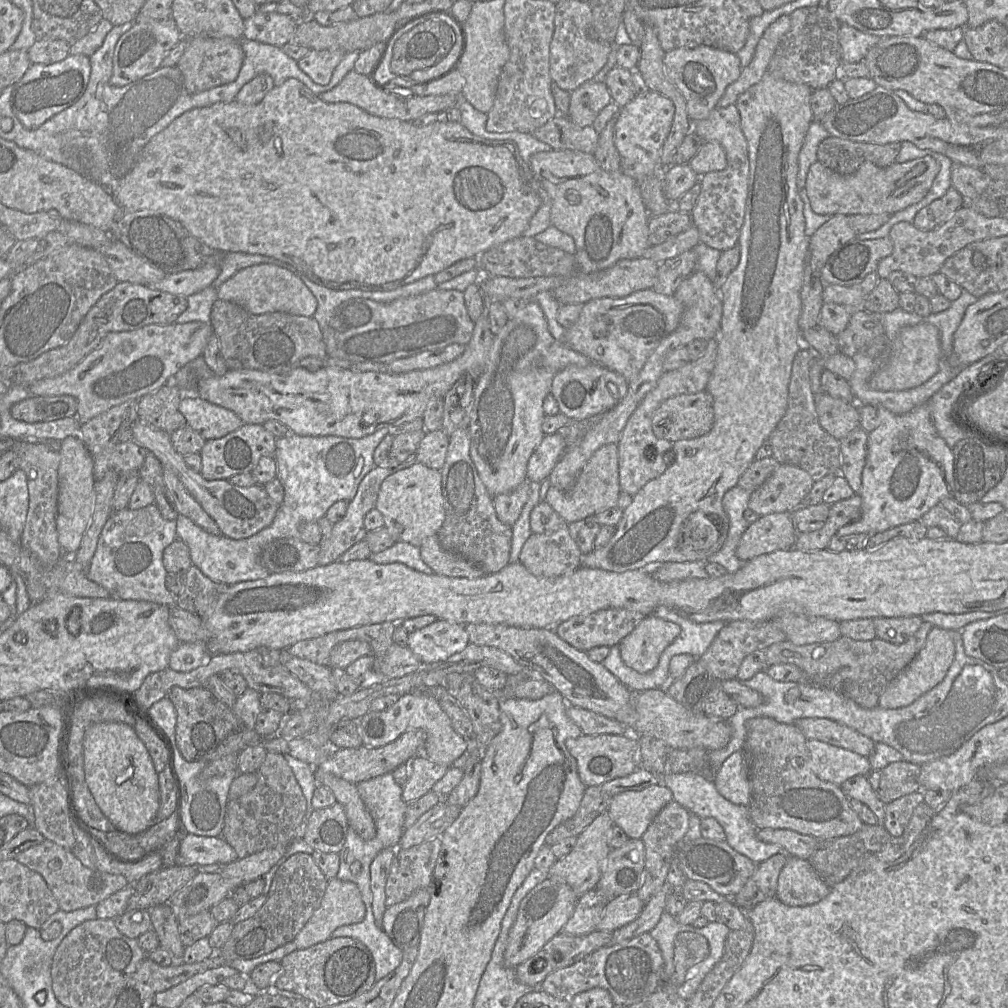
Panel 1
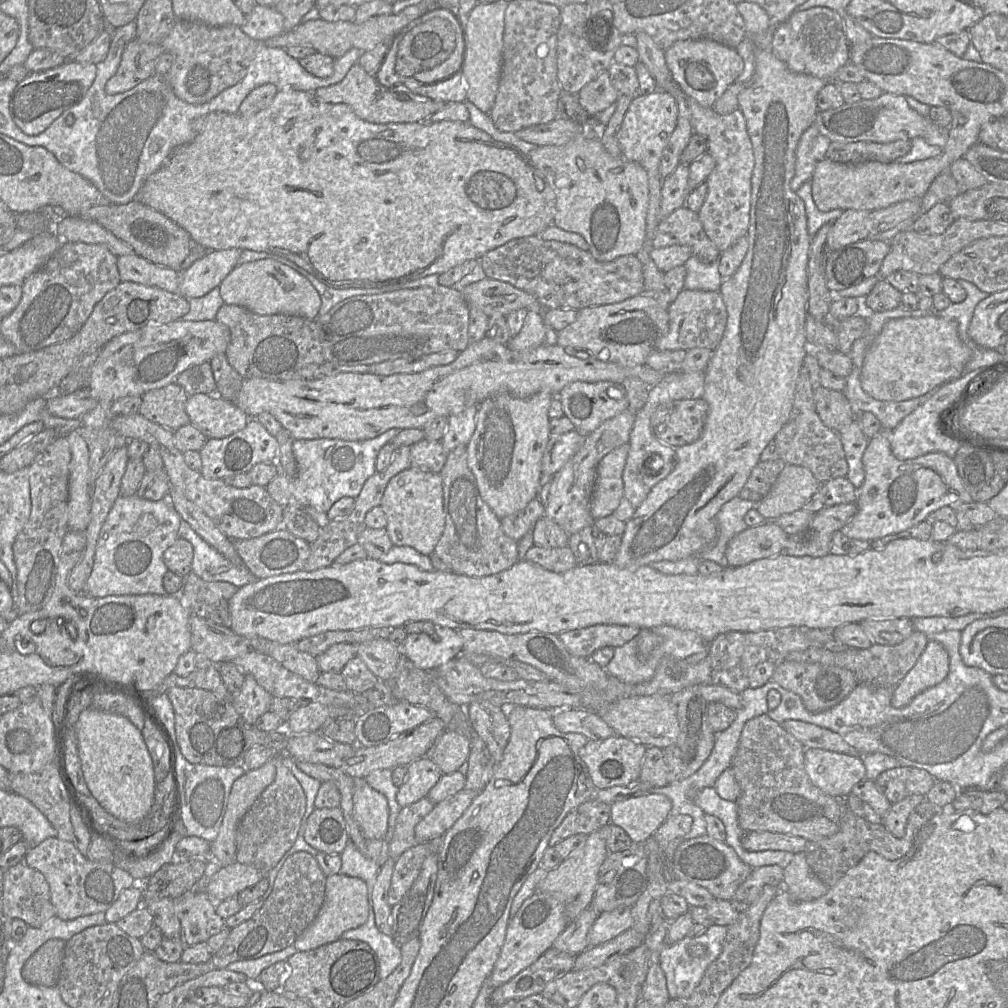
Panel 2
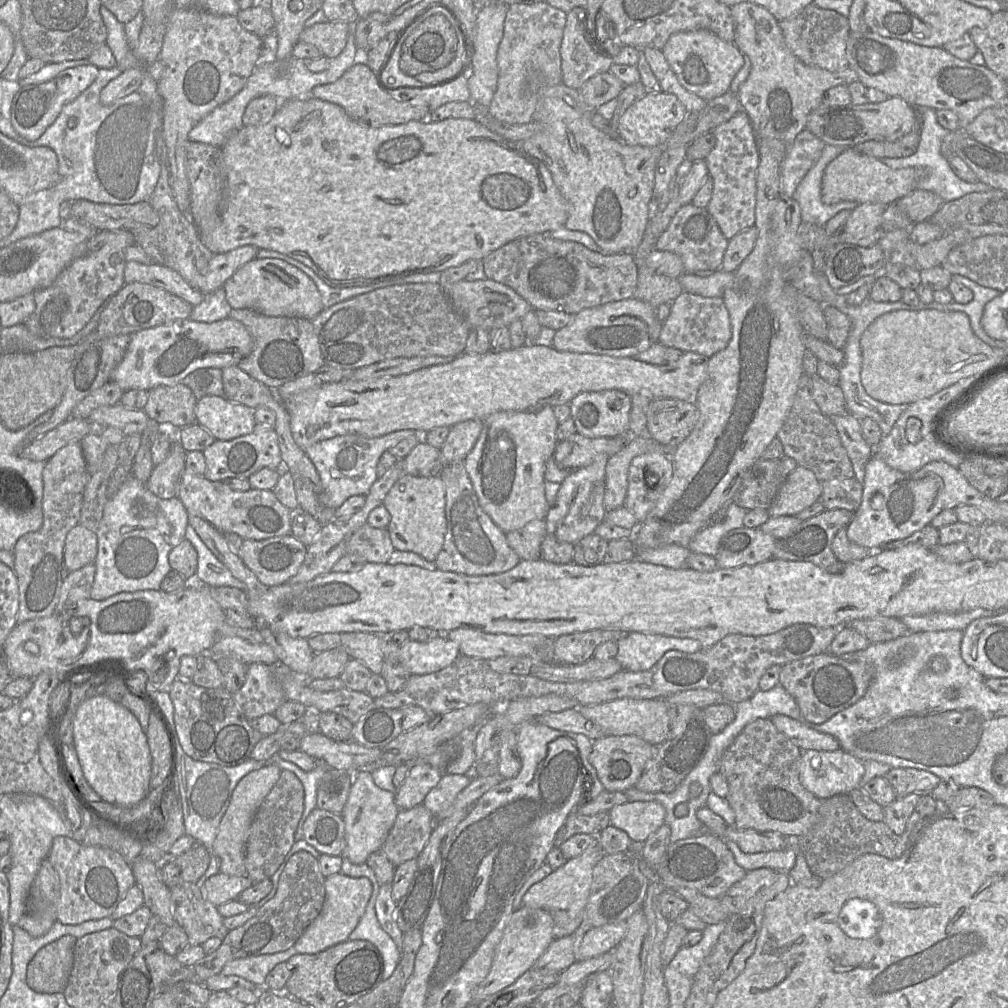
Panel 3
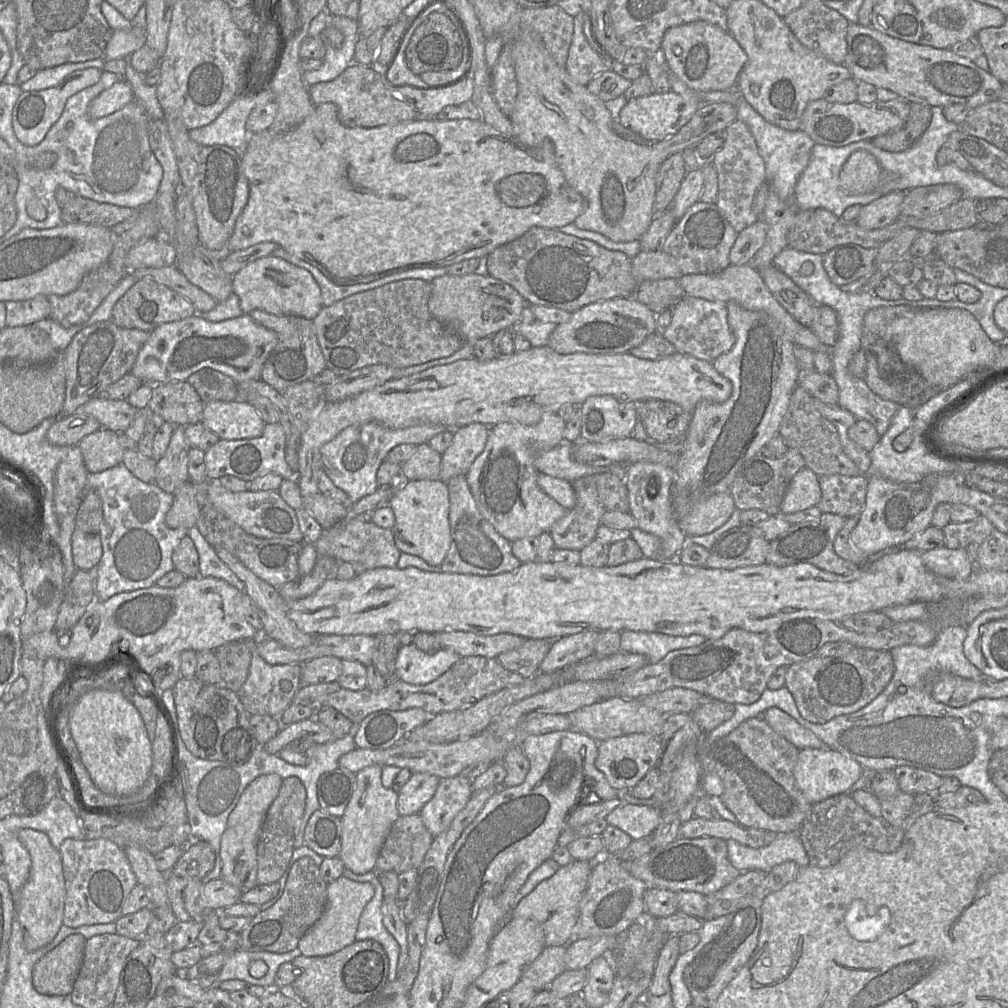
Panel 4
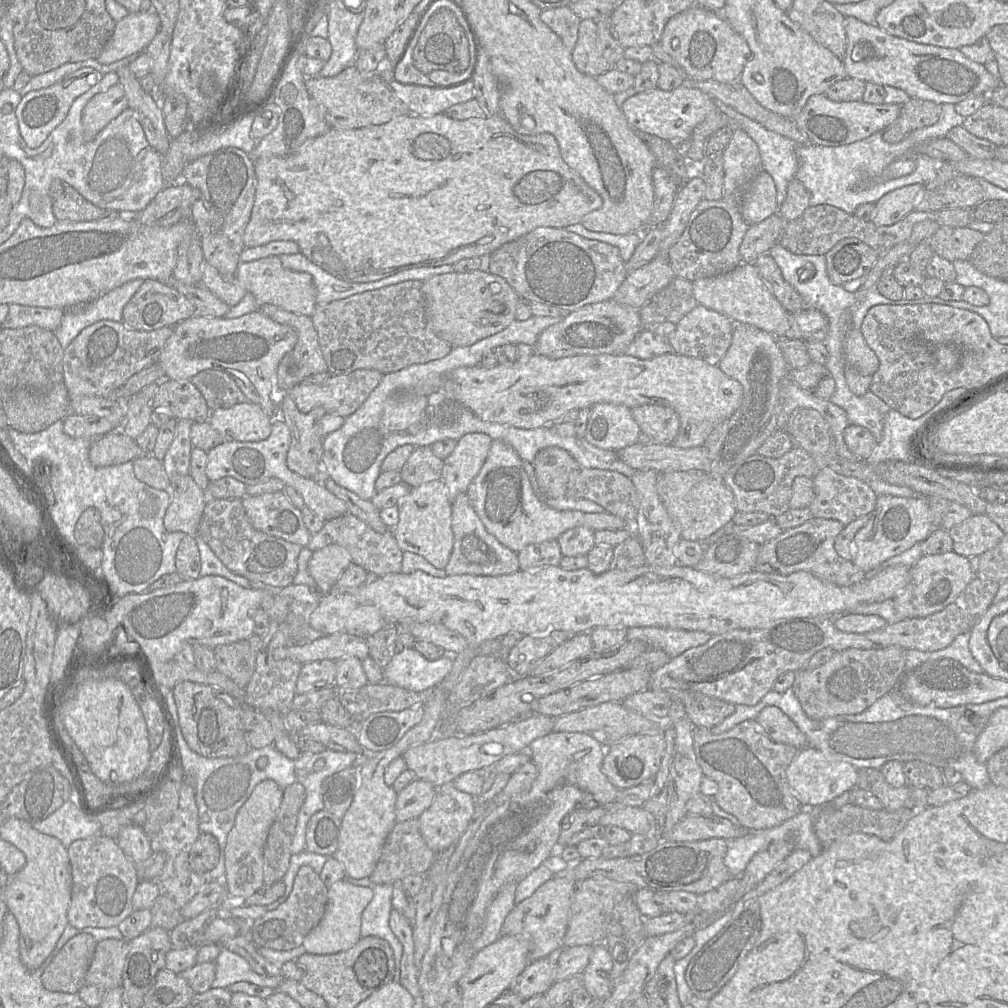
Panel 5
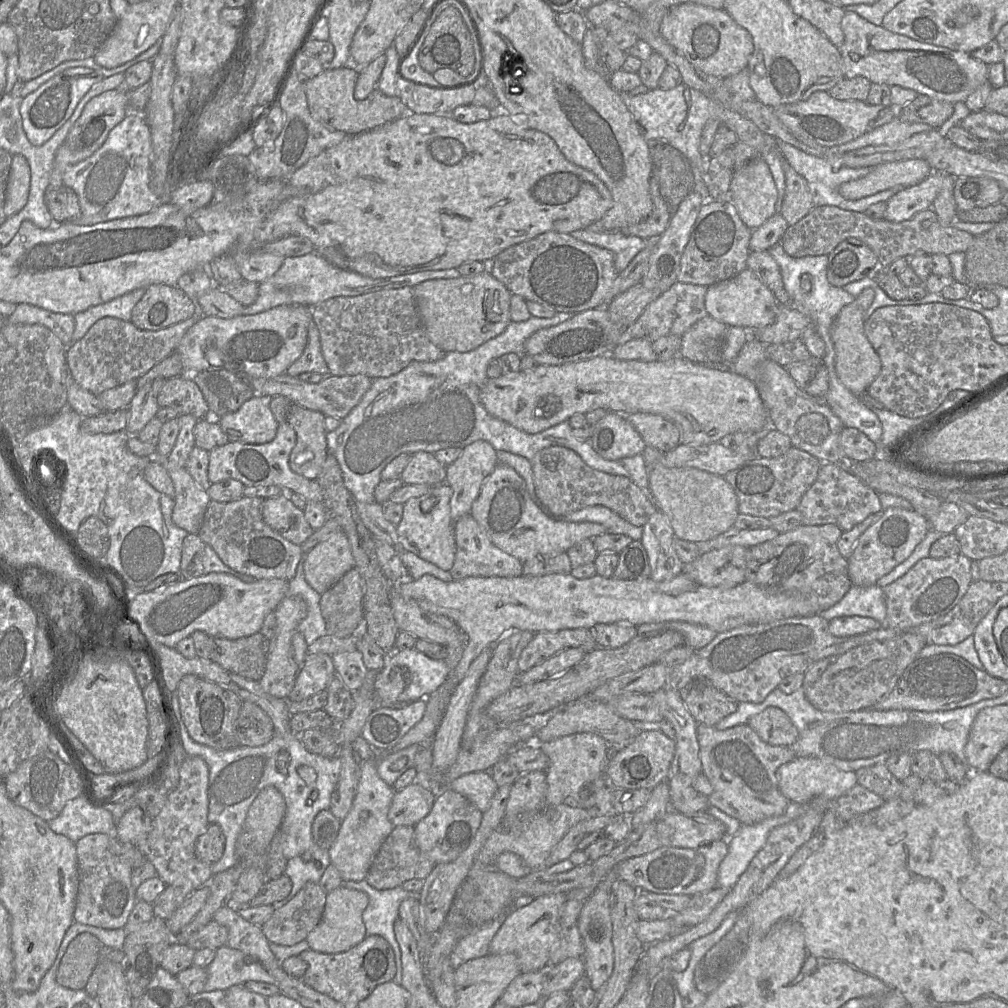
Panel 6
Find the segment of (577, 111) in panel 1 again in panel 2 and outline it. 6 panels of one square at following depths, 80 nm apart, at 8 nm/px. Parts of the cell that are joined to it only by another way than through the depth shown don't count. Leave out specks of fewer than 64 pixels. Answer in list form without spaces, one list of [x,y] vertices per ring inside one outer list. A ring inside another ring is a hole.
[[[602,72],[597,78],[586,84],[578,93],[579,104],[591,116],[616,103],[619,95],[613,87],[607,72]]]

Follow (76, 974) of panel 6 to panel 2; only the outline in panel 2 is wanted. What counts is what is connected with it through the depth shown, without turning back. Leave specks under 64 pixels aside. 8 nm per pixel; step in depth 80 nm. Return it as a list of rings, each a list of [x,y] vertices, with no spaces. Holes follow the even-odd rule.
[[[50,939],[39,947],[22,968],[24,981],[33,986],[57,986],[65,945],[64,940]]]

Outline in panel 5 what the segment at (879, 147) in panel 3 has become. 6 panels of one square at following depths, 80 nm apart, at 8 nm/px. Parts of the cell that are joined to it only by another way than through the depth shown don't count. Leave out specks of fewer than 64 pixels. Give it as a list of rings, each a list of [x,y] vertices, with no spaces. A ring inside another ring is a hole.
[[[910,98],[901,106],[898,118],[882,131],[882,138],[888,143],[900,142],[912,131],[934,125],[941,112],[941,104]]]

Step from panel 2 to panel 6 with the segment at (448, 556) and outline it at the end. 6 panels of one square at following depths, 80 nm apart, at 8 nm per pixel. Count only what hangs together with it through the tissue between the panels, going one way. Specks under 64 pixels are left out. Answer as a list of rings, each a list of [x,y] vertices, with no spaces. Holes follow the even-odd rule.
[[[466,514],[455,522],[454,535],[455,560],[449,570],[454,580],[467,577],[518,577],[523,575],[522,562],[497,547],[471,514]]]

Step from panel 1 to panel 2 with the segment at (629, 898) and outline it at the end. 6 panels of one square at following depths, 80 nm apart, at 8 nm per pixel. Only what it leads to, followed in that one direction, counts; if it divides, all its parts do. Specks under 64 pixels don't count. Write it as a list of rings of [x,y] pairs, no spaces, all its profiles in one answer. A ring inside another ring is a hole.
[[[631,907],[602,912],[589,930],[588,946],[594,947],[605,943],[630,929],[632,925]]]

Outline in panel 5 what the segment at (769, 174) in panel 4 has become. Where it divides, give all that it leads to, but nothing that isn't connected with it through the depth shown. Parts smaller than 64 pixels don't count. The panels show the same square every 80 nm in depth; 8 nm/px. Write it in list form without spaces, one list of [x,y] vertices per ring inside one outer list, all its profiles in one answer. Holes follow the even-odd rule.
[[[715,101],[719,110],[727,115],[737,127],[743,129],[758,145],[761,161],[764,170],[769,173],[776,186],[776,200],[778,206],[778,212],[780,211],[781,205],[784,202],[787,195],[788,184],[791,180],[793,180],[796,176],[796,172],[798,170],[798,159],[796,156],[796,149],[798,144],[794,141],[786,138],[776,132],[766,129],[758,122],[748,118],[747,116],[737,112],[732,107],[725,105],[720,101]]]

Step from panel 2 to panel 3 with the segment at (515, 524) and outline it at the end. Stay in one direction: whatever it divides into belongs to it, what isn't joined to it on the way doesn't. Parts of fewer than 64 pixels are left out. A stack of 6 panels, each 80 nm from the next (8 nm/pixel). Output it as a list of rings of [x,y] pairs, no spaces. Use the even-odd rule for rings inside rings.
[[[545,519],[532,520],[523,528],[505,534],[507,543],[520,560],[541,558],[541,544],[547,535]]]

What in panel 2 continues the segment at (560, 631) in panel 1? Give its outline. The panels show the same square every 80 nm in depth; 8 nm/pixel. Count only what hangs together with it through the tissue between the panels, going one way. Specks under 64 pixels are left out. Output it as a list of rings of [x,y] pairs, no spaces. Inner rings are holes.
[[[597,624],[561,632],[557,636],[572,655],[589,658],[599,648],[622,646],[640,630],[632,625]]]

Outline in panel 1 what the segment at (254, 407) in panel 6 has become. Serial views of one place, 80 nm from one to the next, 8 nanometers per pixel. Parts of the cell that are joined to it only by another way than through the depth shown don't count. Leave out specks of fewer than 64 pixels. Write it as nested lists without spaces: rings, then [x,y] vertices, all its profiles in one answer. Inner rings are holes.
[[[199,397],[182,398],[179,411],[185,417],[186,425],[205,440],[222,438],[243,425],[232,411]]]

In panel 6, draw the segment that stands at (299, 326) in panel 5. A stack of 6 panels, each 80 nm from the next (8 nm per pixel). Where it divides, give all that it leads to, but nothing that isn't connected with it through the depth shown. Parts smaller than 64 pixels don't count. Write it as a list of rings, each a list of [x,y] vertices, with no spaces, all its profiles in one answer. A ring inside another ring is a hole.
[[[312,320],[308,326],[308,340],[302,354],[288,367],[285,373],[292,377],[298,377],[306,372],[330,375],[321,351],[319,329]]]

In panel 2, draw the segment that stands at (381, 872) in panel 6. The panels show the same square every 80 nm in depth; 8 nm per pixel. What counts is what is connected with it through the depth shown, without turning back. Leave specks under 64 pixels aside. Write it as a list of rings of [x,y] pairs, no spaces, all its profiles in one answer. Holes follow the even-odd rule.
[[[424,797],[401,809],[388,843],[390,858],[396,860],[406,850],[419,844],[415,838],[415,827],[434,806],[428,797]]]

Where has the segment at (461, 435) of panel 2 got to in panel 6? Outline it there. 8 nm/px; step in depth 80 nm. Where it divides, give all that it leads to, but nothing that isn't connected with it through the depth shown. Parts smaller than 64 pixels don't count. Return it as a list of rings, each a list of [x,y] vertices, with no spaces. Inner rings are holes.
[[[478,440],[464,447],[458,459],[445,466],[445,482],[453,490],[450,499],[453,528],[460,517],[471,513],[484,480],[497,464],[497,450],[488,442]]]

